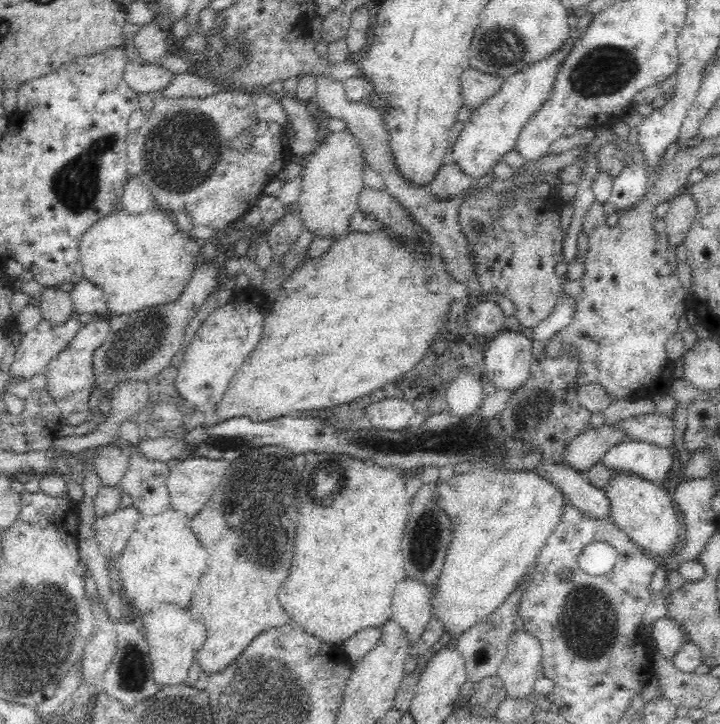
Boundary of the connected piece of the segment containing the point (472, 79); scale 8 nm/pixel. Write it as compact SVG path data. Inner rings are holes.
M468 67L460 78L461 94L465 105L471 109L478 108L488 98L494 97L494 94L498 93L504 81L504 77L500 77L500 75Z

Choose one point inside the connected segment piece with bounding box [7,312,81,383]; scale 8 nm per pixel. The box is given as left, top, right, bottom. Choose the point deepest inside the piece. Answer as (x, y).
(37, 348)

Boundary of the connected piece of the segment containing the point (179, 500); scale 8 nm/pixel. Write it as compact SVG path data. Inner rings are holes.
M206 457L179 461L166 478L172 509L191 519L210 500L229 465L227 460Z

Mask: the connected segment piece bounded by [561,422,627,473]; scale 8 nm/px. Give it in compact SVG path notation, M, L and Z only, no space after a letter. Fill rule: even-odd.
M605 422L600 428L591 427L568 443L562 452L561 462L580 473L586 472L592 465L601 462L607 450L626 438L626 434L611 423Z

